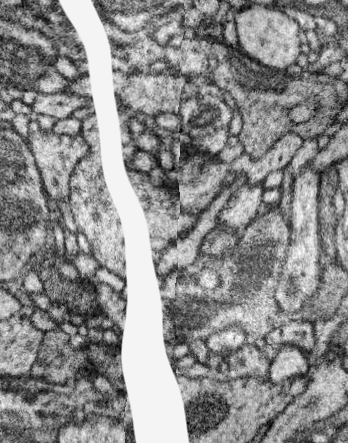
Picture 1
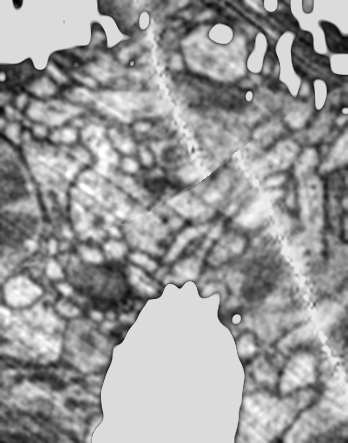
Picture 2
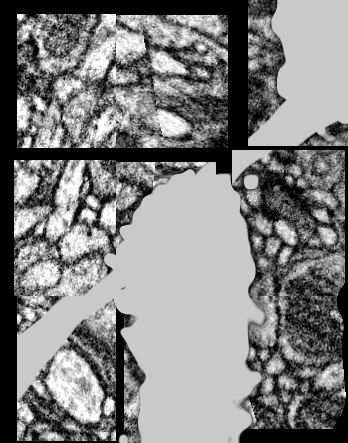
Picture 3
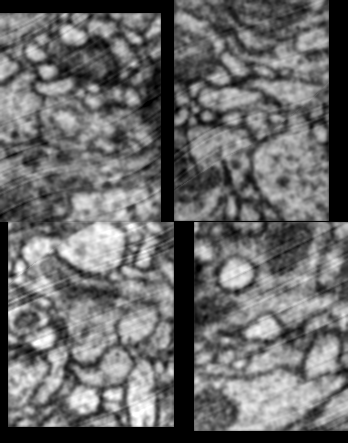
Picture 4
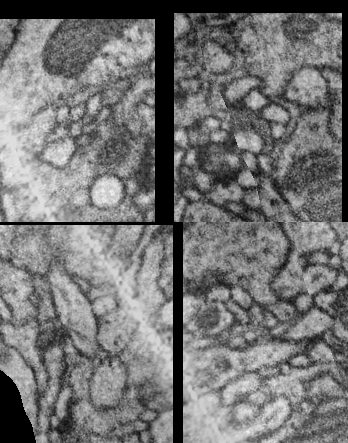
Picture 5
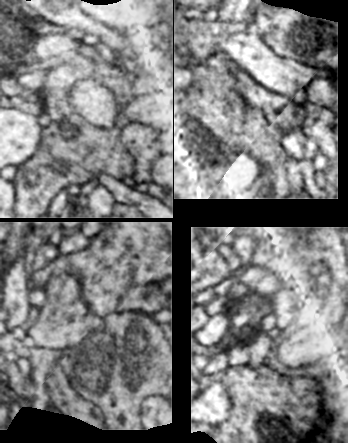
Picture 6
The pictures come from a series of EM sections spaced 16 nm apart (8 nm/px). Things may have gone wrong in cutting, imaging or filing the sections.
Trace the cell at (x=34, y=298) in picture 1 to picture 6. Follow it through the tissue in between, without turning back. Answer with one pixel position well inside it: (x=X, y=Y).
(x=238, y=354)

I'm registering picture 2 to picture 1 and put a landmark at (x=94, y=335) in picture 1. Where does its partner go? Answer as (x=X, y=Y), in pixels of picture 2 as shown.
(x=126, y=320)

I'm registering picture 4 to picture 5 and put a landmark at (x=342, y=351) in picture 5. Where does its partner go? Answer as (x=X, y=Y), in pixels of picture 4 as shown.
(x=225, y=26)

